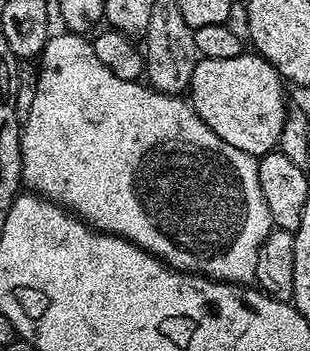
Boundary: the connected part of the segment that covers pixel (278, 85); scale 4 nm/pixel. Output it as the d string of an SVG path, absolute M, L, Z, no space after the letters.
M254 52L233 56L233 60L199 58L193 68L189 101L201 120L233 148L252 156L272 153L278 147L281 128L289 109L283 95L285 83L264 58Z

